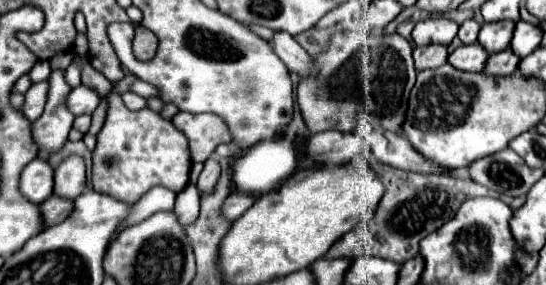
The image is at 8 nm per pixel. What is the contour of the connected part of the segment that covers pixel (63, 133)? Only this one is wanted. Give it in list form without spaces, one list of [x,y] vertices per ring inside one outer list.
[[[56,70],[48,78],[50,90],[42,116],[32,122],[32,140],[38,146],[38,158],[48,158],[48,154],[58,152],[72,128],[74,116],[68,114],[64,106],[64,94],[68,94],[70,86],[64,82],[64,72]]]

